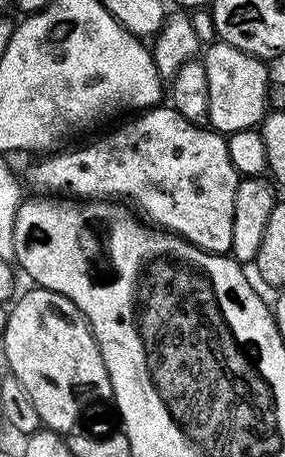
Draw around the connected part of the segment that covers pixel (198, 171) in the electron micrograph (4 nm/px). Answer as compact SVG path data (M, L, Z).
M168 104L153 106L129 118L132 119L117 130L77 150L61 149L41 157L41 162L34 163L28 170L28 182L36 189L33 191L48 196L75 196L80 200L127 200L151 225L180 235L200 250L228 254L234 240L234 196L242 177L241 171L236 171L229 139L211 128L186 120Z

